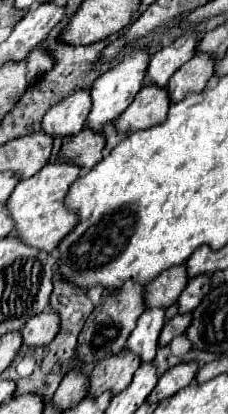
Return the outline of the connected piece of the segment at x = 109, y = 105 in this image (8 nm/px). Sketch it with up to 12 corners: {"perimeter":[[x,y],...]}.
{"perimeter":[[137,48],[91,88],[87,126],[99,132],[141,90],[149,52]]}

